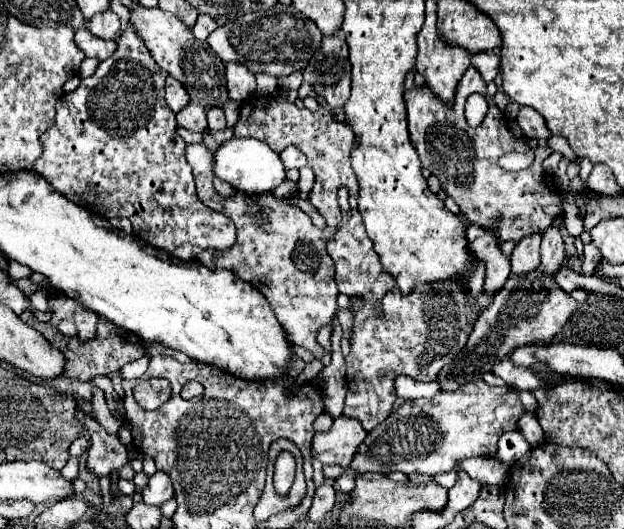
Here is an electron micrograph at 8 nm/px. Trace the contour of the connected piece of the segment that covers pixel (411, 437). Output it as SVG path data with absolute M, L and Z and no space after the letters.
M483 380L465 384L457 392L441 392L433 400L425 400L425 398L409 400L409 402L403 402L397 410L393 410L373 432L367 434L357 454L353 456L349 468L323 466L323 474L325 478L339 478L343 474L365 474L365 472L391 474L395 470L403 474L427 474L427 476L449 472L455 468L459 460L465 460L471 456L495 456L497 440L501 438L503 432L517 428L517 420L521 414L523 414L523 406L517 398L517 388L511 388L511 386L497 388L497 386L485 384Z

